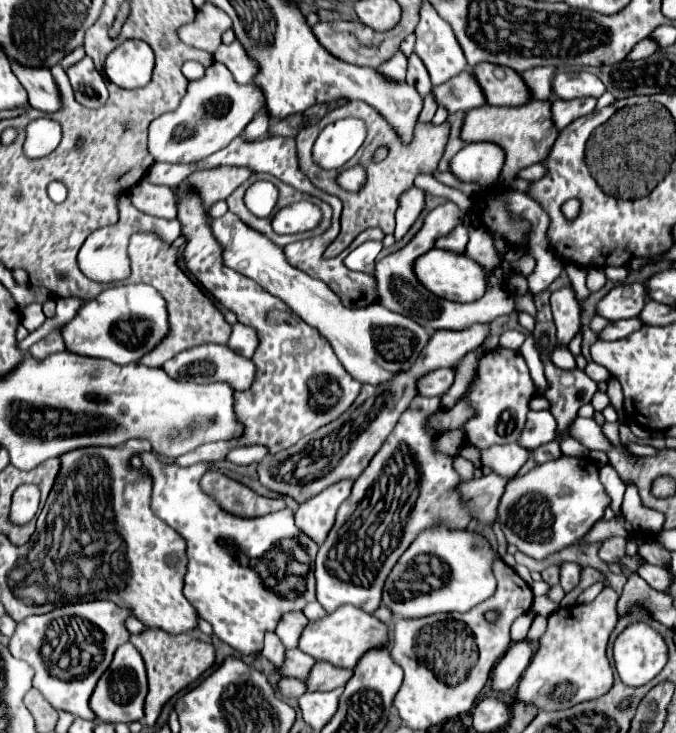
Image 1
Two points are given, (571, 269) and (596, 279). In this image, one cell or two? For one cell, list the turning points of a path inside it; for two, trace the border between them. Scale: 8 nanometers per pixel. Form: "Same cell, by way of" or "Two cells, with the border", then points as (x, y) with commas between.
Two cells, with the border (588, 269), (586, 286), (588, 286), (588, 290), (590, 290), (591, 293)

